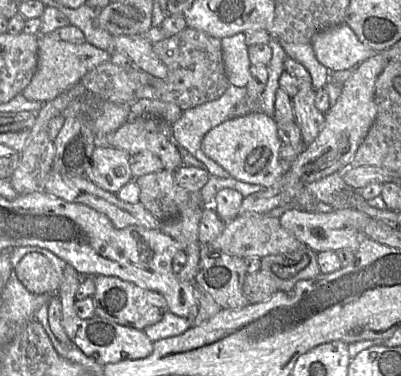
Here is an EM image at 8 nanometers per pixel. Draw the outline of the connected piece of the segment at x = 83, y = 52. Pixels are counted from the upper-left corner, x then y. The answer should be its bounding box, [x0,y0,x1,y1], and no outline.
[22,33,111,102]

